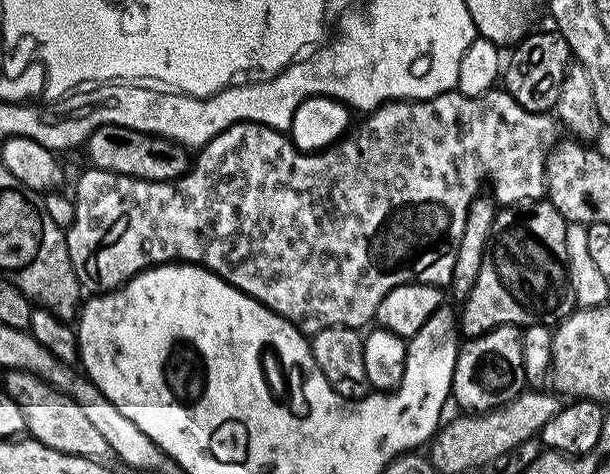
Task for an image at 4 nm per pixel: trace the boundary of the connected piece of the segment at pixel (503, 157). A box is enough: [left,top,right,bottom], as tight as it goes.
[65,90,556,334]

